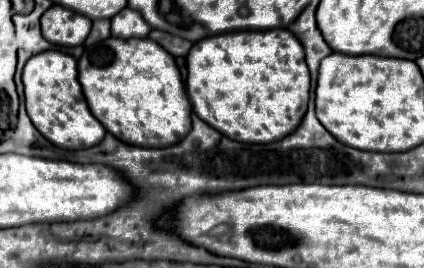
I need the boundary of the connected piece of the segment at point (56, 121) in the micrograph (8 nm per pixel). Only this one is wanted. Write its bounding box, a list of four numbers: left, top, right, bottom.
[23,50,107,150]

